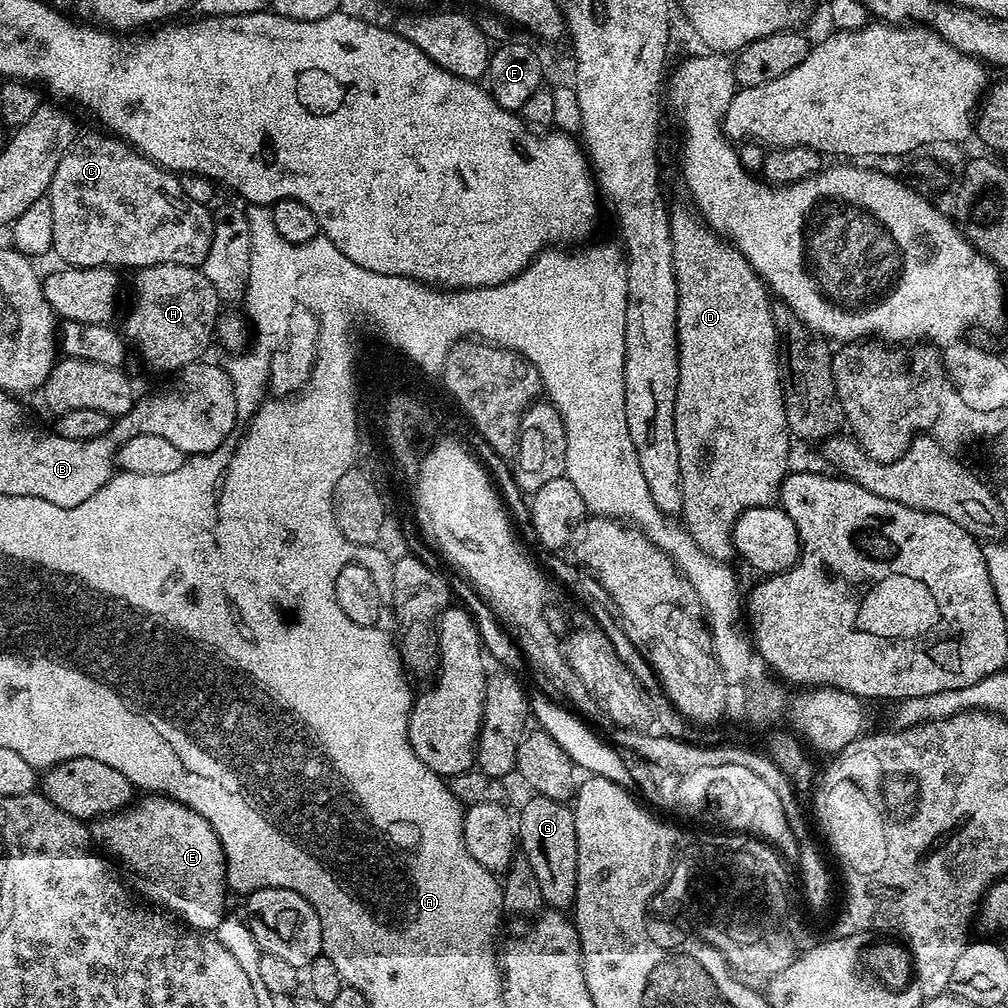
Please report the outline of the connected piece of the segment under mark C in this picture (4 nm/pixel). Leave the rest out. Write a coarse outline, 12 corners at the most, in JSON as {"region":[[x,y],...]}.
{"region":[[103,131],[48,187],[64,266],[200,266],[213,213]]}

